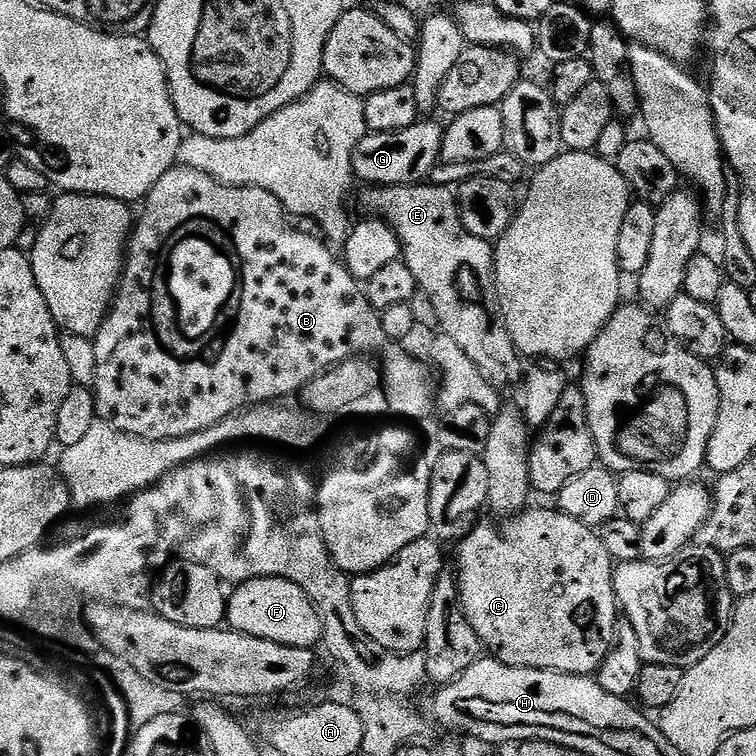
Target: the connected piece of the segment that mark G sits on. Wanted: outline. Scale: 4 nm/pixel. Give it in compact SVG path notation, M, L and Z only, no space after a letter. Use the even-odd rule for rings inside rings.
M421 118L416 123L406 126L406 130L393 132L369 132L358 142L352 156L352 171L357 181L365 180L368 186L391 186L394 184L415 184L423 181L440 160L440 147L444 137L444 128L436 125L432 118Z

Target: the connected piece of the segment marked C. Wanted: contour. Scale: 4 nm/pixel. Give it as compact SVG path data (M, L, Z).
M525 507L523 512L517 512L515 516L509 516L503 521L500 532L492 524L477 523L470 534L455 545L456 568L458 583L460 585L460 608L466 614L474 634L480 639L481 645L488 648L495 659L506 662L510 666L522 666L523 668L537 668L538 670L550 670L551 672L565 672L575 676L592 676L602 666L602 662L608 657L608 651L612 645L614 626L618 619L618 605L616 603L616 591L612 585L612 573L614 561L612 555L606 550L599 531L593 530L589 525L578 522L578 518L570 518L570 514L561 512L555 507L532 508Z

